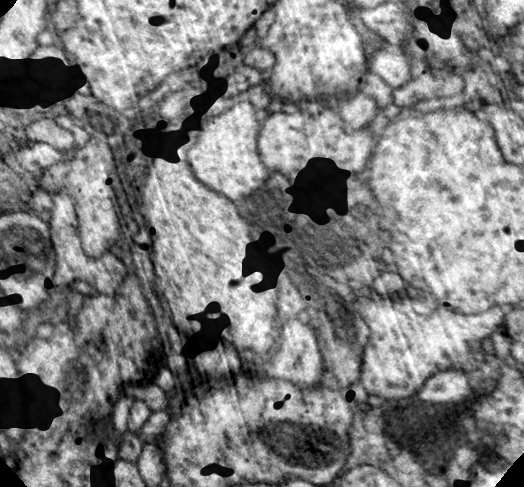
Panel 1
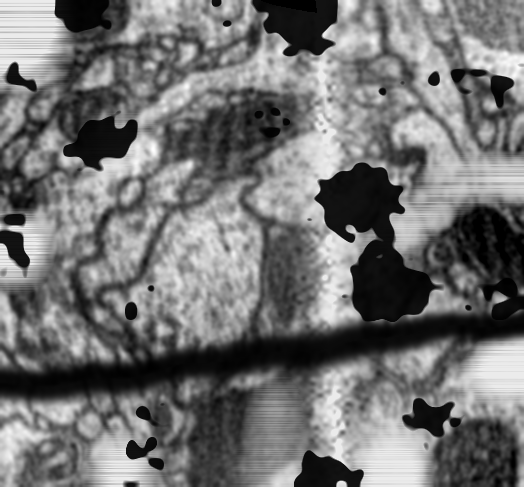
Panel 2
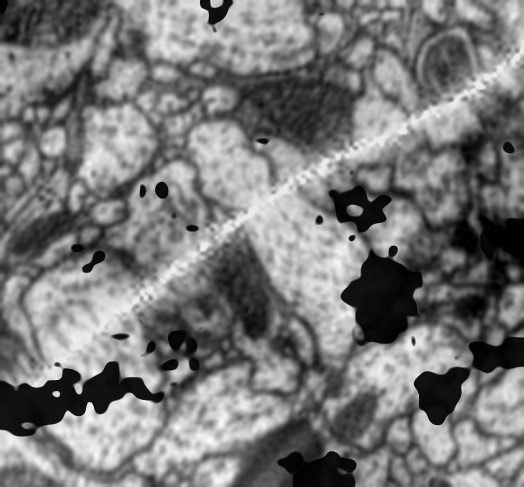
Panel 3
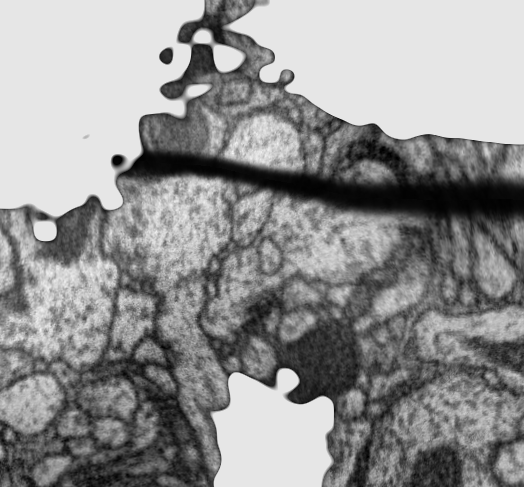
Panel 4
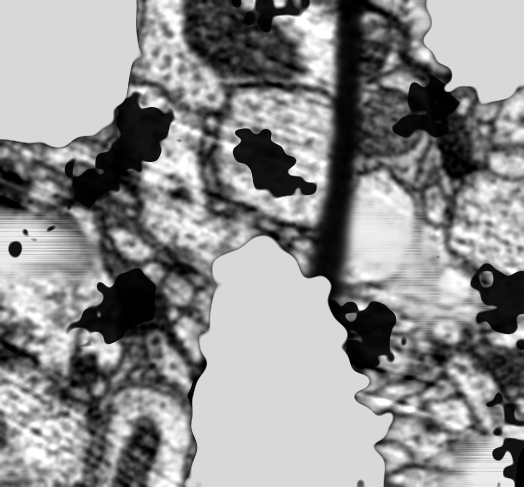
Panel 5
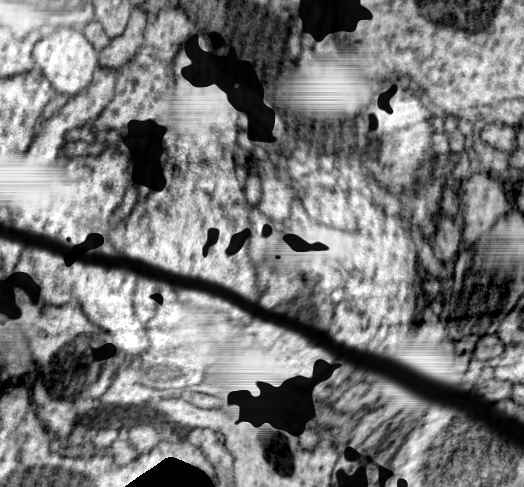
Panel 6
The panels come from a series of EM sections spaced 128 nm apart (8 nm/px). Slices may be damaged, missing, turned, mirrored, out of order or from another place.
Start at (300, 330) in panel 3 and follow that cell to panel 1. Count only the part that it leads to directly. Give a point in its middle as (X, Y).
(297, 355)

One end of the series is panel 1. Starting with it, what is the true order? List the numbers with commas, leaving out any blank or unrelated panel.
1, 3, 2, 6, 4, 5

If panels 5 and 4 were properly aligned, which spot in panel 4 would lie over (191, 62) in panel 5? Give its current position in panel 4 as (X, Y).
(74, 296)

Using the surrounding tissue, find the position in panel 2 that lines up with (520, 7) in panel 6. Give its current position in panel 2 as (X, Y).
(522, 467)

